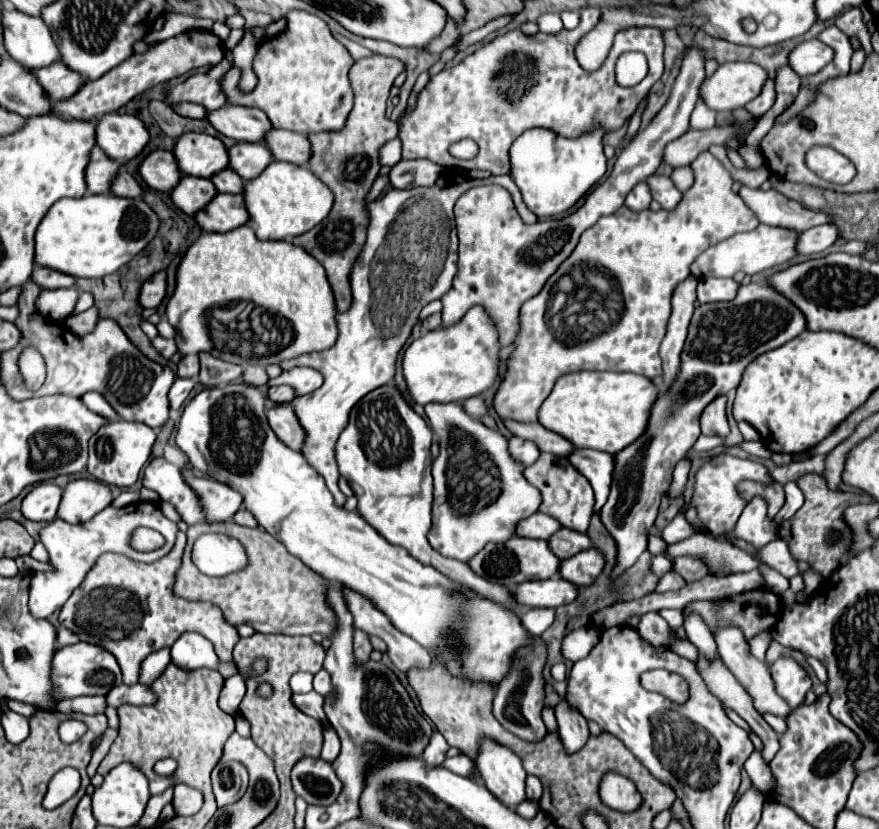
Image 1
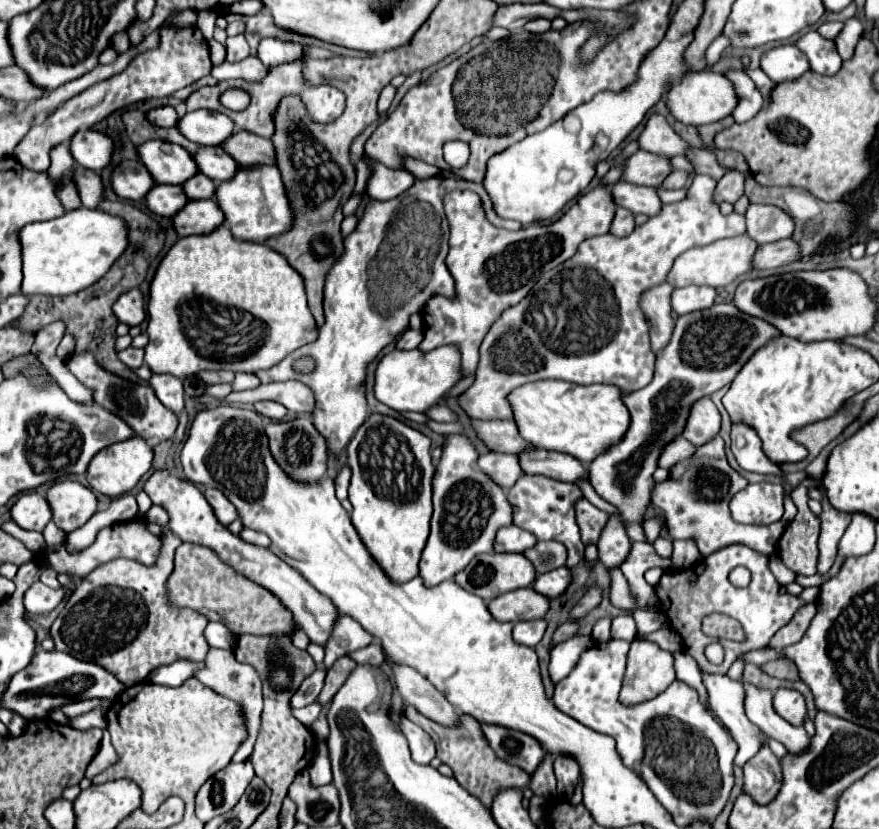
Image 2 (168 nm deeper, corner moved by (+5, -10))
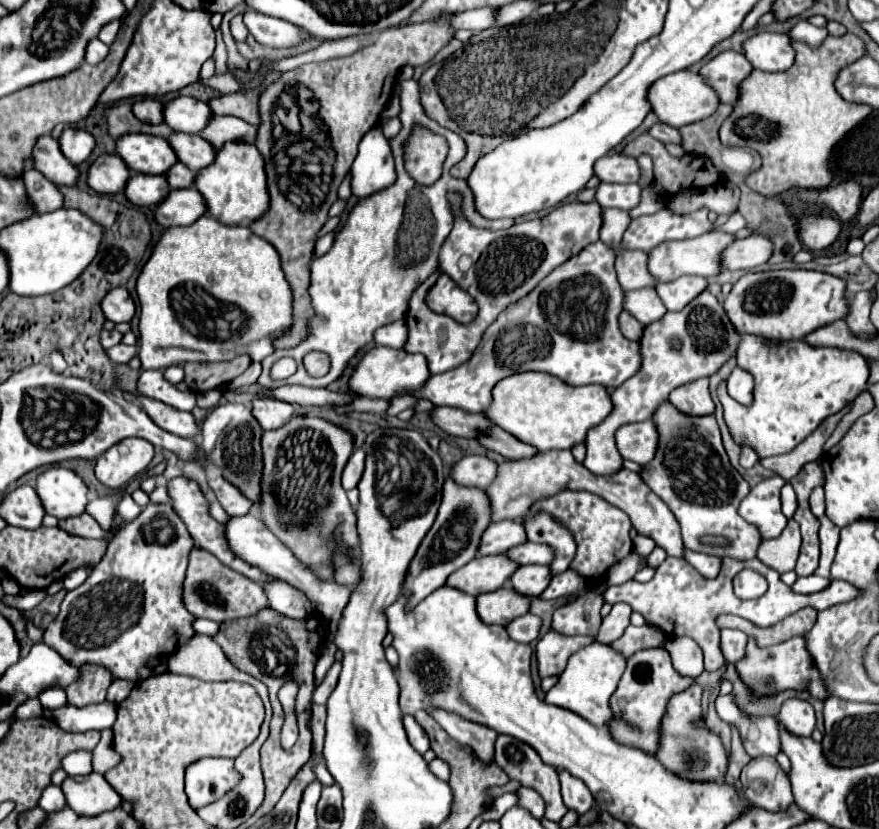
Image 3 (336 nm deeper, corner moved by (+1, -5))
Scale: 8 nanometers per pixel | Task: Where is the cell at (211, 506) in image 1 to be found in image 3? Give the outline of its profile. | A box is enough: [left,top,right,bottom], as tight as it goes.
[209,477,251,517]

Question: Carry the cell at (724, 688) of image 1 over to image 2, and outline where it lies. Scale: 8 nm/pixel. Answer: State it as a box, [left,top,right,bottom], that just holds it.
[743,746,781,806]

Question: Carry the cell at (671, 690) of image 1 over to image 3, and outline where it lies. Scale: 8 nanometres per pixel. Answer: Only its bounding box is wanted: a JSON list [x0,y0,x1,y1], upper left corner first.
[611,647,693,755]

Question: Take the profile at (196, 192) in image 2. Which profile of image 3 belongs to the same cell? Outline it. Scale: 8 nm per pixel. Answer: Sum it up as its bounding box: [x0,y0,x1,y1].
[165,163,195,189]

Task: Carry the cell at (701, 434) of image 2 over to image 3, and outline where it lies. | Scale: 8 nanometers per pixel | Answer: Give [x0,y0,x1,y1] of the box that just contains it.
[669,379,715,417]

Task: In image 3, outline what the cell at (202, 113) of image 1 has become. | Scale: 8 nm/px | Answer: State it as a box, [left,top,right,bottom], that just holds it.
[133,99,163,125]

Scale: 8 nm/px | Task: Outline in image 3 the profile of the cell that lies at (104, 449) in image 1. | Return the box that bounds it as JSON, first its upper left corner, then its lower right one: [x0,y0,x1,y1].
[95,439,153,489]

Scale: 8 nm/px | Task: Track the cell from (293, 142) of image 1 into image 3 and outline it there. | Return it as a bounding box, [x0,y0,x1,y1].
[203,117,257,147]

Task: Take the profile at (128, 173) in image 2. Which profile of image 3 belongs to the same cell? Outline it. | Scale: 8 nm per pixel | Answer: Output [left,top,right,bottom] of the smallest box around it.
[87,155,131,193]

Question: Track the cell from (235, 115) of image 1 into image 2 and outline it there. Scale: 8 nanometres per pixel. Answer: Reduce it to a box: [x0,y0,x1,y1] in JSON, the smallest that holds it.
[177,110,235,146]

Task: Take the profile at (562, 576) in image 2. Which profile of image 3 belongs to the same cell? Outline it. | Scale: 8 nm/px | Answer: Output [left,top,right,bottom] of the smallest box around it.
[511,565,551,597]

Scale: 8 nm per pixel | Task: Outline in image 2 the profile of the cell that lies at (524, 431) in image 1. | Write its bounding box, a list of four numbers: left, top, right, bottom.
[471,420,531,454]

